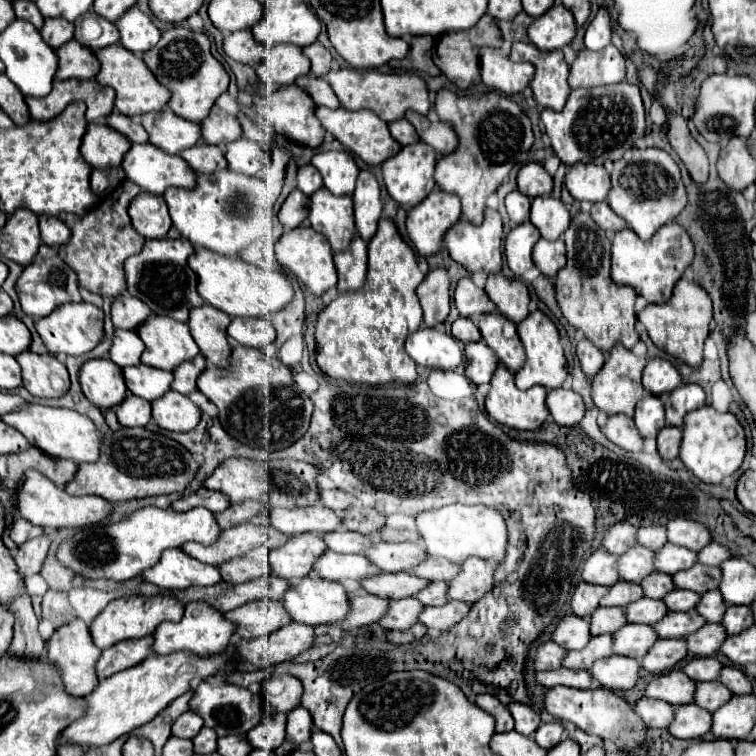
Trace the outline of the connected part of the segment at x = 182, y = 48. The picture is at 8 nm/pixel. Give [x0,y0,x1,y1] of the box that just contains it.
[144,26,228,124]

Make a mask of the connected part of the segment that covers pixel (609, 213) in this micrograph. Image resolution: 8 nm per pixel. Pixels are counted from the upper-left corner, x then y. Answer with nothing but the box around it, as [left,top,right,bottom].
[590,202,626,234]

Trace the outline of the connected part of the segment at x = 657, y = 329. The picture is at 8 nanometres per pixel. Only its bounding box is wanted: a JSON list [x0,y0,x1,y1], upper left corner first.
[638,280,712,366]

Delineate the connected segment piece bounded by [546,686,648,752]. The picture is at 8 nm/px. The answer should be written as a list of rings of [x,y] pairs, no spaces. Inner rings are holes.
[[[568,686],[550,688],[546,694],[546,710],[558,720],[568,720],[576,724],[586,734],[600,736],[602,740],[612,740],[624,752],[644,748],[642,740],[648,730],[644,720],[634,712],[632,704],[628,704],[624,698],[620,698],[616,692],[608,688],[596,688],[596,690],[576,690]]]

